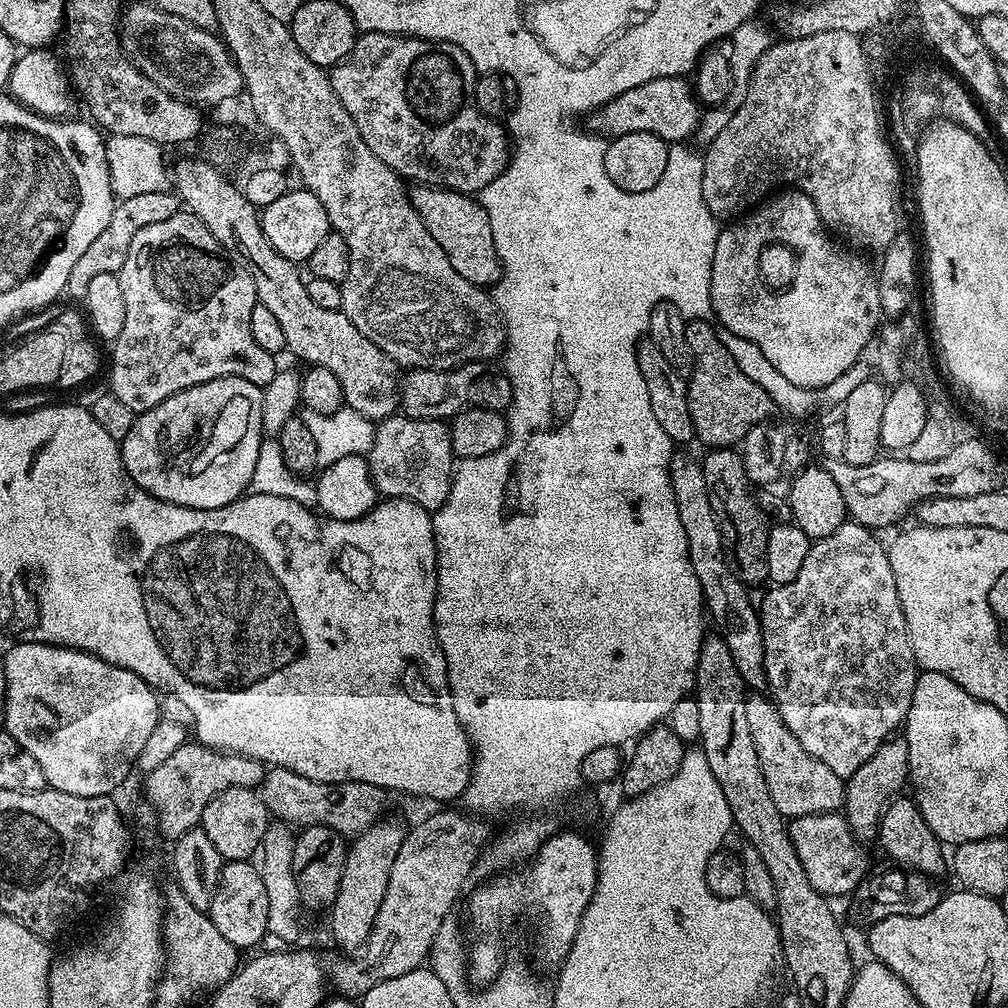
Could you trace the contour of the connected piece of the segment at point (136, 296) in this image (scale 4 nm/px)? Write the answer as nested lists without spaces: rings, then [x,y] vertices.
[[[181,210],[175,212],[166,222],[154,222],[154,226],[146,226],[146,230],[138,230],[134,242],[130,242],[130,250],[122,270],[118,274],[122,286],[122,298],[126,302],[126,322],[122,325],[122,334],[111,345],[112,348],[112,388],[111,395],[117,396],[125,406],[137,414],[158,406],[158,402],[166,402],[174,394],[186,390],[190,386],[198,386],[202,382],[214,382],[218,378],[237,376],[246,378],[246,382],[254,382],[263,390],[273,380],[278,371],[277,357],[271,352],[262,350],[258,342],[254,342],[254,334],[250,334],[250,310],[258,303],[254,290],[254,278],[250,278],[247,264],[235,259],[206,230],[206,226],[192,212]]]

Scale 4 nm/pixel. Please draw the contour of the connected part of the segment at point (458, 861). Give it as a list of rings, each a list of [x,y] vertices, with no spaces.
[[[436,812],[433,816],[426,817],[421,824],[405,831],[402,850],[398,850],[398,858],[394,858],[394,870],[390,870],[390,882],[386,882],[386,898],[382,898],[382,906],[378,910],[378,918],[374,918],[367,944],[355,958],[344,958],[348,960],[332,968],[332,980],[336,983],[335,991],[339,995],[349,998],[364,996],[370,986],[386,978],[398,978],[421,967],[429,959],[432,943],[440,933],[440,927],[451,917],[448,915],[451,914],[452,907],[455,906],[456,899],[472,872],[472,863],[479,856],[481,859],[482,849],[490,840],[488,828],[484,825],[487,823],[483,819],[460,812]]]

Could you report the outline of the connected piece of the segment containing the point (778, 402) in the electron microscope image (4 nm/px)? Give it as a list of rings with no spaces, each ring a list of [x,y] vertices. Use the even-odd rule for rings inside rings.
[[[721,331],[720,341],[730,350],[734,362],[738,365],[738,370],[742,370],[742,374],[746,374],[746,378],[750,378],[750,382],[762,386],[762,390],[766,390],[766,394],[779,411],[781,408],[782,411],[789,412],[792,416],[808,416],[816,407],[828,408],[831,404],[843,405],[844,400],[850,398],[850,393],[861,382],[866,382],[870,378],[867,366],[864,365],[864,362],[858,362],[854,366],[850,366],[850,370],[846,370],[846,374],[834,378],[834,382],[830,382],[825,388],[794,386],[794,382],[790,382],[782,374],[778,374],[778,370],[774,370],[774,365],[766,359],[766,354],[762,354],[762,350],[758,350],[758,346],[746,342],[746,338],[738,338],[738,334],[733,332]]]

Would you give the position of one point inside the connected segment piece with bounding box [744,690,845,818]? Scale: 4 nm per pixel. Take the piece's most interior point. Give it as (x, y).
(801, 786)

